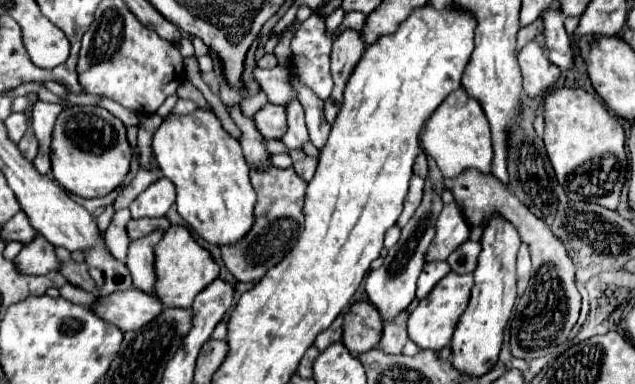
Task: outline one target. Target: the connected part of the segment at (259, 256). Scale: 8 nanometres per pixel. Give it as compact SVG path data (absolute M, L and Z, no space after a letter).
M270 167L266 171L250 171L252 185L258 195L256 203L256 223L252 231L236 243L236 247L222 247L222 259L230 273L238 281L258 281L266 275L268 269L272 269L278 261L282 261L288 251L294 247L294 241L304 231L304 201L306 201L306 183L292 171L292 169L276 169Z

